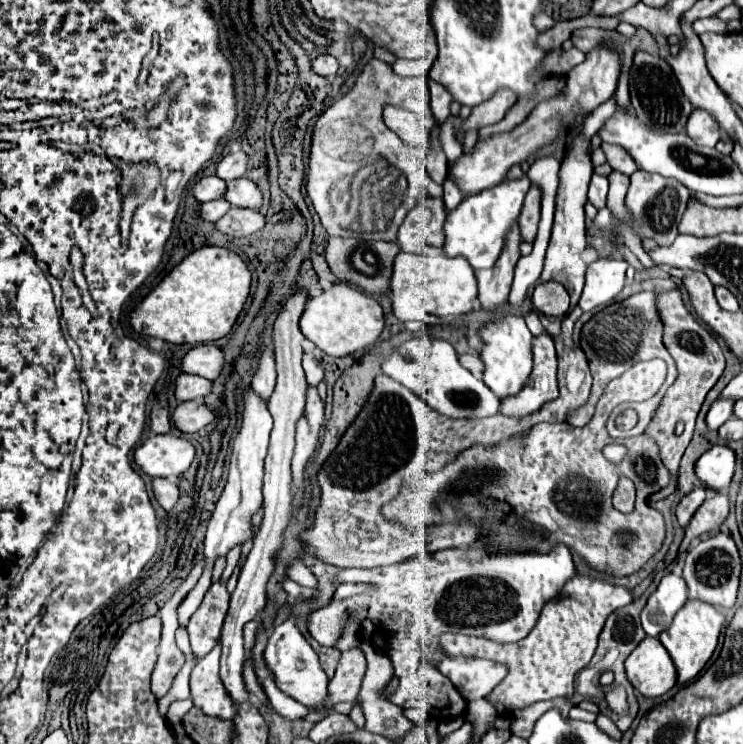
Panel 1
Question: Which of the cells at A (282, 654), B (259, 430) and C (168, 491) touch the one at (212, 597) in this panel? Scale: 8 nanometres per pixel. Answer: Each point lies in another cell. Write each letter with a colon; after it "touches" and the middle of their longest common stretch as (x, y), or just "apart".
A: apart
B: touches (198, 606)
C: apart

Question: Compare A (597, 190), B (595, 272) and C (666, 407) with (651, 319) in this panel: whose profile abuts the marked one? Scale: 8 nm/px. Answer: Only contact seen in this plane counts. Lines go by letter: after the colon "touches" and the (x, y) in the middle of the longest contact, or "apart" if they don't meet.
A: apart
B: touches (603, 305)
C: touches (671, 358)

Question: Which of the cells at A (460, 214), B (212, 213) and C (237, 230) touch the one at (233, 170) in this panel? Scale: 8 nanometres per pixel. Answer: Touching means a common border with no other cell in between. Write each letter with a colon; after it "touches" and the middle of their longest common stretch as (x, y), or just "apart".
A: apart
B: apart
C: apart

